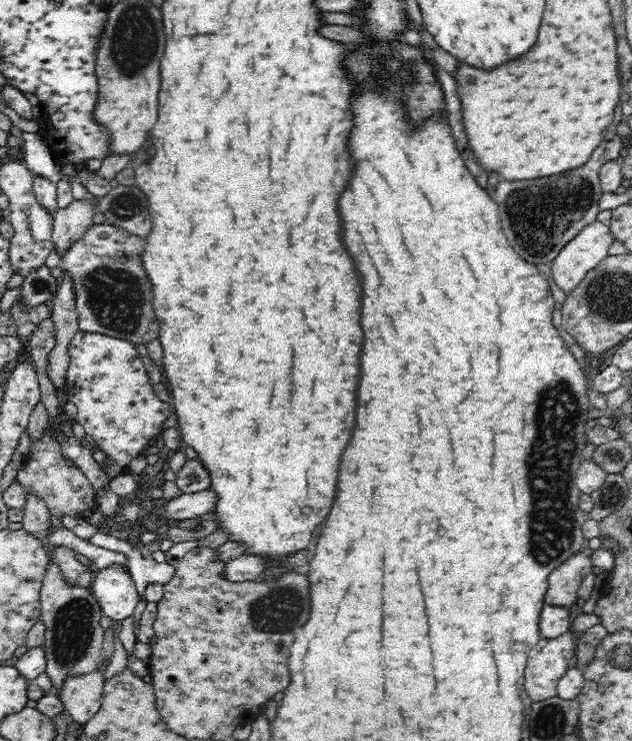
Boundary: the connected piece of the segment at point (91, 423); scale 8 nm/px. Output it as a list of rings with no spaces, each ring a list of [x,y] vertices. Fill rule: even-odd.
[[[79,330],[70,340],[68,354],[70,362],[63,389],[68,393],[68,401],[72,401],[78,409],[74,422],[80,424],[88,438],[108,456],[109,464],[100,466],[111,480],[125,473],[133,458],[143,455],[152,438],[163,434],[163,424],[174,411],[170,404],[162,402],[154,392],[142,357],[138,355],[136,345],[129,340]]]

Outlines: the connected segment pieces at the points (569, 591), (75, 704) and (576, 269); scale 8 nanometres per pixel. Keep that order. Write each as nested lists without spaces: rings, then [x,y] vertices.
[[[576,553],[555,568],[548,578],[548,592],[544,602],[550,606],[570,607],[576,600],[578,588],[593,566],[590,556]]]
[[[96,669],[83,675],[68,676],[61,684],[60,699],[77,724],[84,725],[100,710],[105,685],[104,672]]]
[[[598,219],[580,229],[580,232],[577,232],[577,235],[573,236],[572,240],[569,240],[558,253],[558,256],[550,262],[551,273],[557,286],[566,295],[572,292],[572,289],[576,288],[576,285],[584,278],[584,275],[608,256],[608,248],[612,242],[609,225],[598,221]]]

